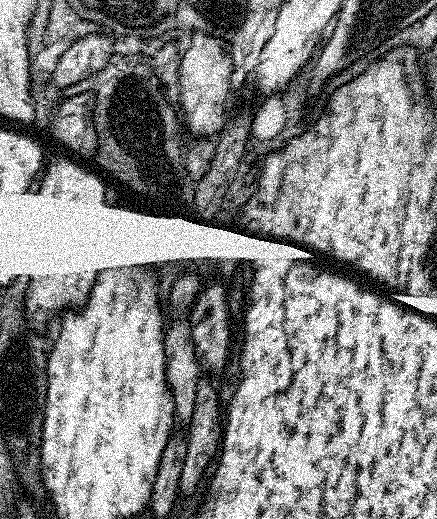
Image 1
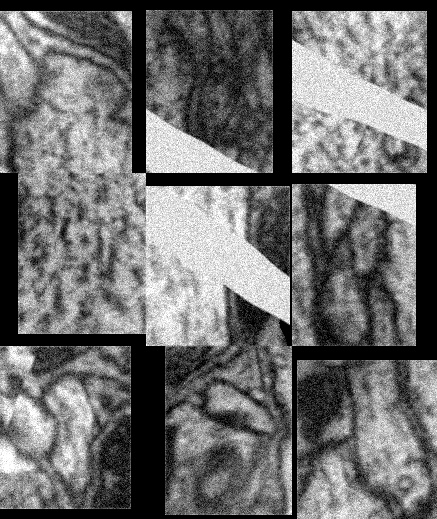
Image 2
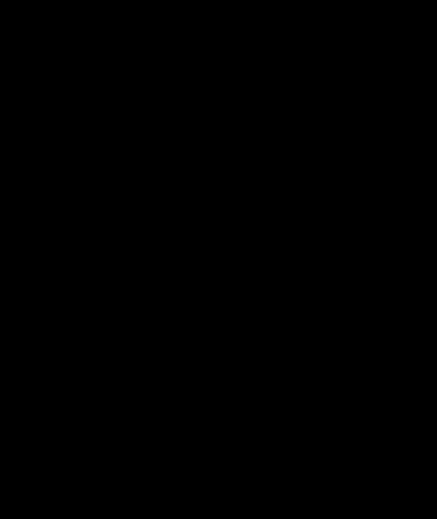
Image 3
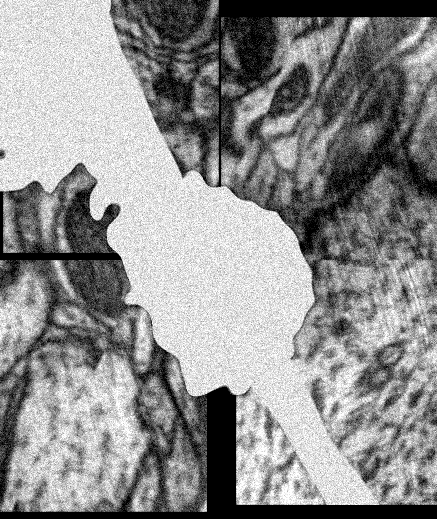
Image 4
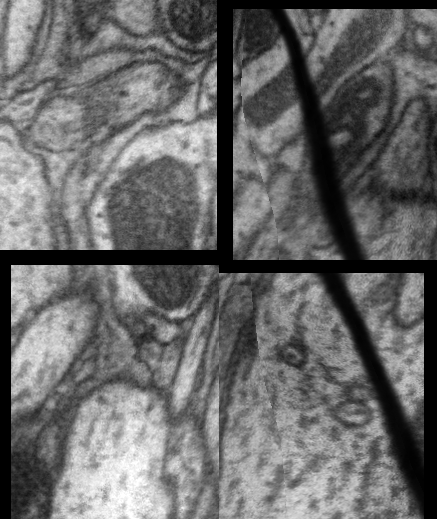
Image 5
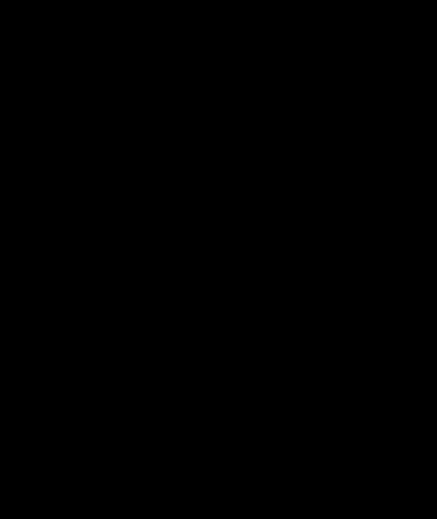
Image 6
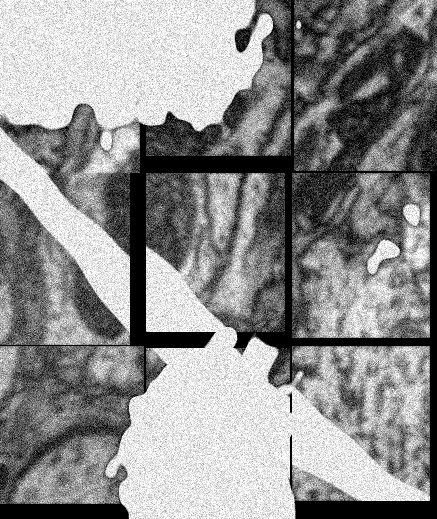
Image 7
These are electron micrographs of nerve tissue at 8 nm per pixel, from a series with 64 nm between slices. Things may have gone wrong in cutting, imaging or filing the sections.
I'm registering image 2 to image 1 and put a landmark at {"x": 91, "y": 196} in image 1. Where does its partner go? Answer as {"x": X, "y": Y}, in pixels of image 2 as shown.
{"x": 363, "y": 425}

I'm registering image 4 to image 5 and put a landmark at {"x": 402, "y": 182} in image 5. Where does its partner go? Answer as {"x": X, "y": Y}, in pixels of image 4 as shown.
{"x": 419, "y": 193}

